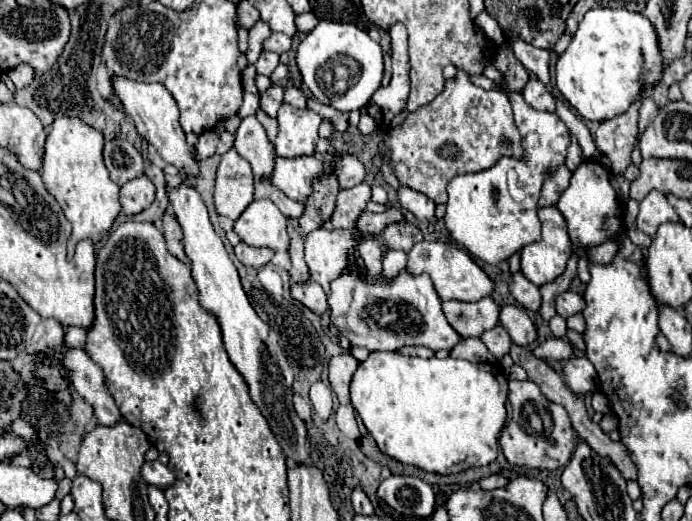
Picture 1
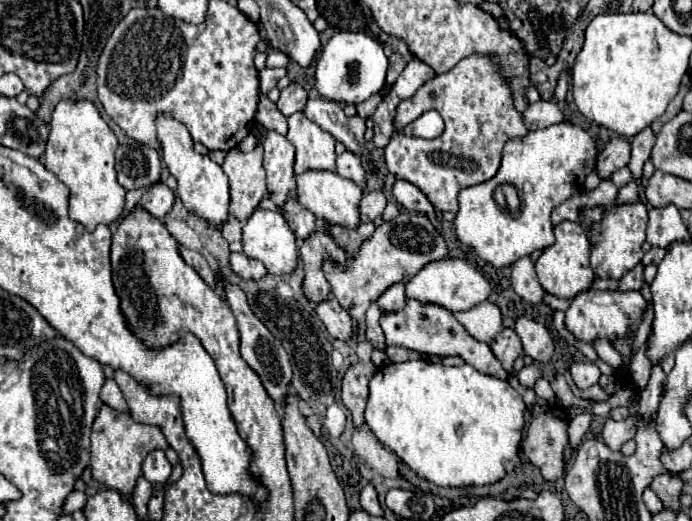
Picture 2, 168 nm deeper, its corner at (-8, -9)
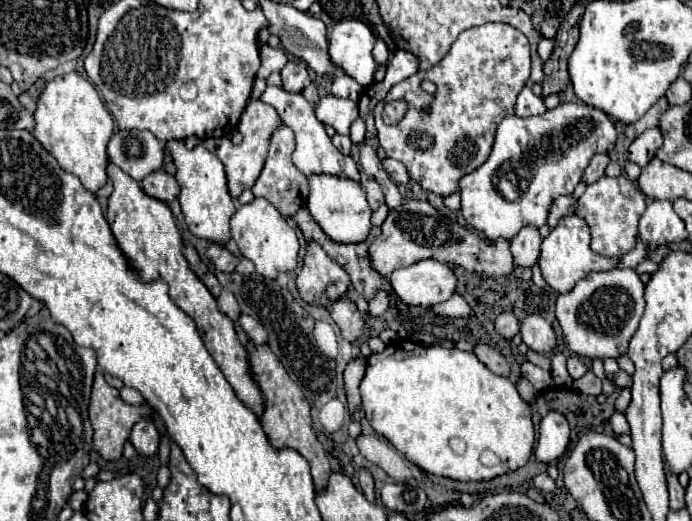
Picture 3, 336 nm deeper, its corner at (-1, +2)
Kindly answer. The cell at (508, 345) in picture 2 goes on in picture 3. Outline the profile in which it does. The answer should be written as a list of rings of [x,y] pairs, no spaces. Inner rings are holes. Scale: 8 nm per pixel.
[[[501,313],[495,319],[495,331],[505,339],[513,339],[519,333],[519,329],[521,329],[521,323],[513,313]]]

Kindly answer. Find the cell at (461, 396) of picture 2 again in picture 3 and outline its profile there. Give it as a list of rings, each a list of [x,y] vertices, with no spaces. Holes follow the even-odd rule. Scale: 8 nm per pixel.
[[[415,341],[393,343],[383,353],[375,353],[367,359],[361,397],[371,427],[413,465],[431,475],[457,481],[489,481],[523,467],[531,457],[535,441],[531,405],[519,397],[507,377],[491,373],[473,353]]]

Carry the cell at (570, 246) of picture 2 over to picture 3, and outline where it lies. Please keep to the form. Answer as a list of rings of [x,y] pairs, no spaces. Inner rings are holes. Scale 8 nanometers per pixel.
[[[577,215],[563,217],[561,223],[555,229],[551,229],[551,233],[543,239],[543,243],[541,243],[541,255],[539,255],[539,267],[541,267],[543,279],[557,293],[569,293],[575,287],[575,283],[581,281],[581,279],[585,279],[589,273],[605,271],[605,269],[615,269],[619,265],[617,257],[609,259],[609,257],[593,253],[591,247],[589,247],[589,241],[591,241],[589,227]]]

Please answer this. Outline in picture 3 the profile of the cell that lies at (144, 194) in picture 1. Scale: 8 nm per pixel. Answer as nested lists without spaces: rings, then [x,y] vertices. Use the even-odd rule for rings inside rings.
[[[163,169],[151,173],[149,177],[145,177],[141,181],[141,187],[147,195],[159,199],[159,201],[165,201],[165,203],[171,203],[177,195],[179,195],[179,183],[173,175],[165,173]]]

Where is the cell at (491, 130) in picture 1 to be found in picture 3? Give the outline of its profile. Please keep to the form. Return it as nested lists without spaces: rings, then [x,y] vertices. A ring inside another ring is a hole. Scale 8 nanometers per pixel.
[[[485,23],[479,27],[465,29],[457,41],[451,45],[445,59],[435,65],[431,71],[417,73],[401,83],[397,83],[383,101],[375,107],[375,127],[379,131],[379,145],[383,147],[387,157],[393,157],[401,161],[407,167],[407,173],[411,179],[415,179],[423,189],[433,191],[441,197],[447,197],[455,191],[459,191],[459,179],[471,171],[475,171],[479,165],[483,165],[491,153],[493,139],[497,125],[505,115],[513,115],[513,101],[517,99],[517,93],[523,89],[525,81],[531,73],[531,57],[529,57],[529,39],[507,23]],[[429,79],[437,85],[437,93],[429,95],[421,89],[421,81]],[[405,99],[409,103],[407,115],[397,125],[385,125],[381,119],[383,107],[387,101]]]

